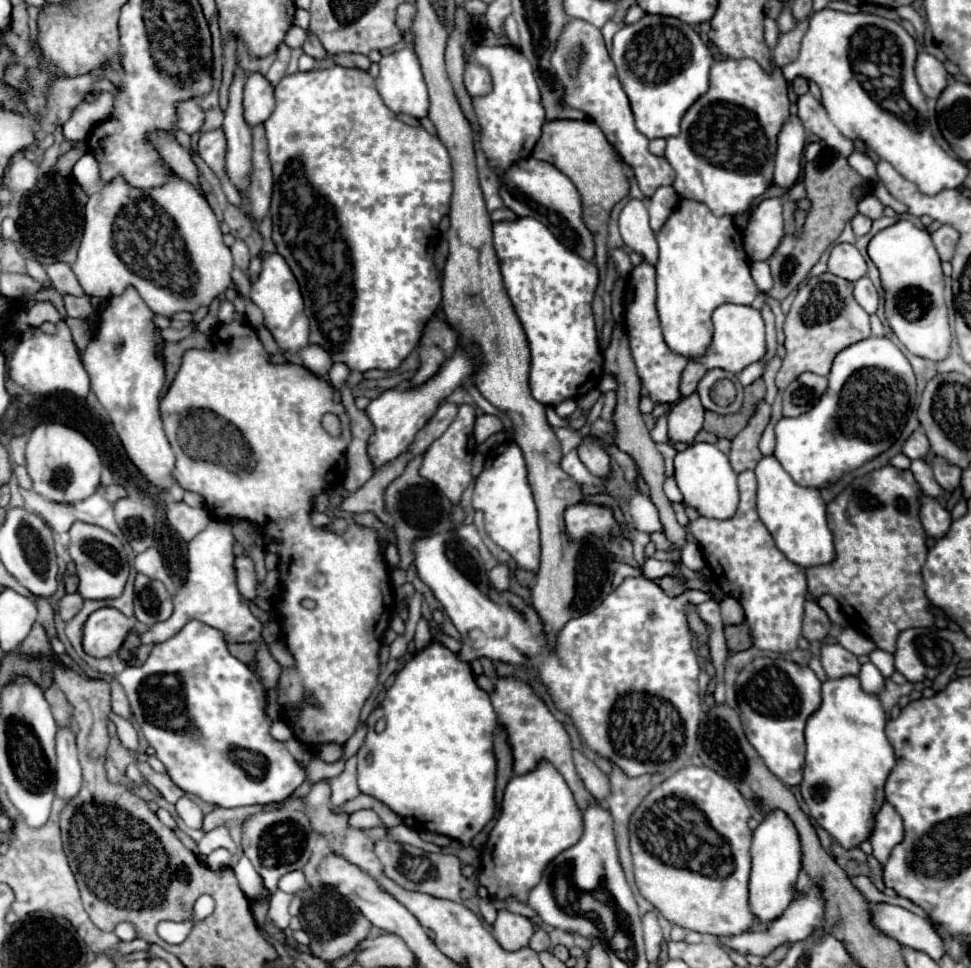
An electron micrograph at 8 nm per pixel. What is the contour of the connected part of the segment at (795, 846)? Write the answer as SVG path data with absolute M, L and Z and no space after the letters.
M773 811L753 831L751 843L751 877L749 877L749 909L761 925L769 925L783 915L793 901L797 875L801 871L801 843L793 821L783 811Z

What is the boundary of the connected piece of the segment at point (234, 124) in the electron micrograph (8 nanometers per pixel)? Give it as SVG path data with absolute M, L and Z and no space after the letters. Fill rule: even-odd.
M235 67L223 131L227 135L227 175L237 189L245 189L249 185L251 173L251 127L243 117L243 85L245 73L241 67Z

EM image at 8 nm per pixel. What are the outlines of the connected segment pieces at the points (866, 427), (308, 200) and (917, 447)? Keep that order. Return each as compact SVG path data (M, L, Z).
M887 337L863 339L855 345L849 345L835 357L829 373L827 393L823 393L815 407L799 417L783 417L777 421L777 443L773 455L797 485L811 489L829 487L845 473L859 469L863 463L875 459L893 445L893 441L899 437L899 427L903 431L907 423L911 401L915 401L915 375L901 349Z
M333 65L327 69L313 71L297 71L285 75L275 87L275 111L265 121L267 143L269 143L269 159L273 165L273 201L271 201L271 221L273 221L273 241L277 251L289 263L293 275L301 285L301 293L305 299L305 313L311 321L311 343L325 347L331 353L333 363L347 363L353 371L369 371L369 369L397 369L407 355L415 349L425 321L435 313L441 305L441 279L433 265L433 251L439 241L439 221L449 213L451 199L452 167L449 153L445 145L427 133L423 127L411 127L397 119L397 115L383 103L381 95L375 89L373 77L363 69L347 69L341 65Z
M917 429L903 445L903 453L909 457L909 459L923 459L929 455L929 441L927 441L927 435L923 433L923 429Z

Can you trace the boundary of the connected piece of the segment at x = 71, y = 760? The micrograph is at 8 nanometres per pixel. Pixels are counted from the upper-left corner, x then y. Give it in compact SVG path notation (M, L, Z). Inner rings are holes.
M59 729L57 733L57 797L71 799L81 787L81 765L77 761L75 733L71 729Z

